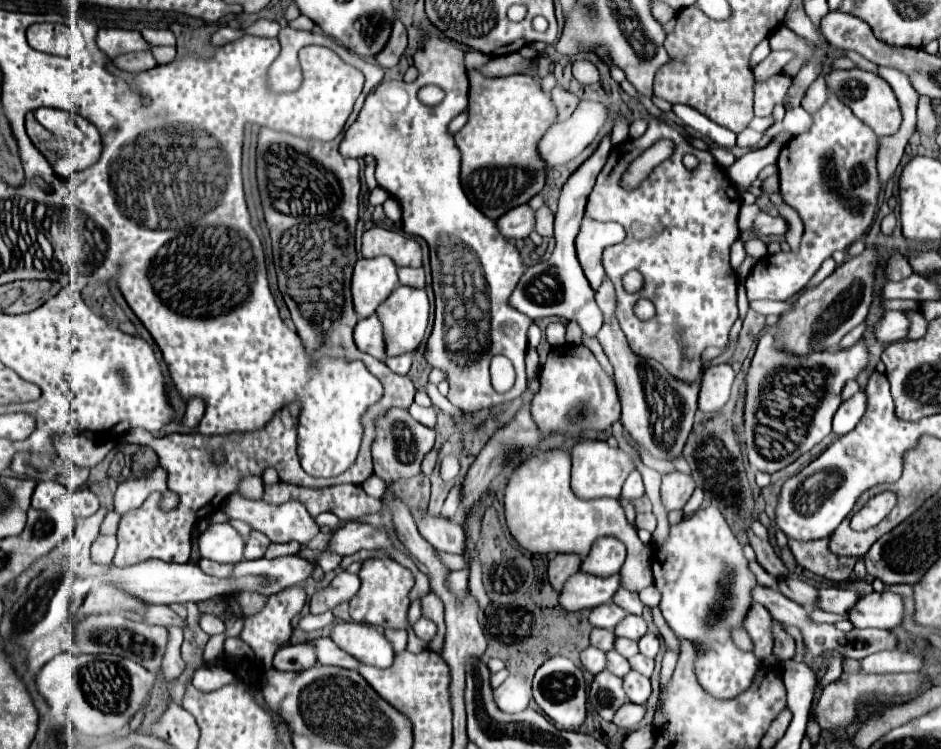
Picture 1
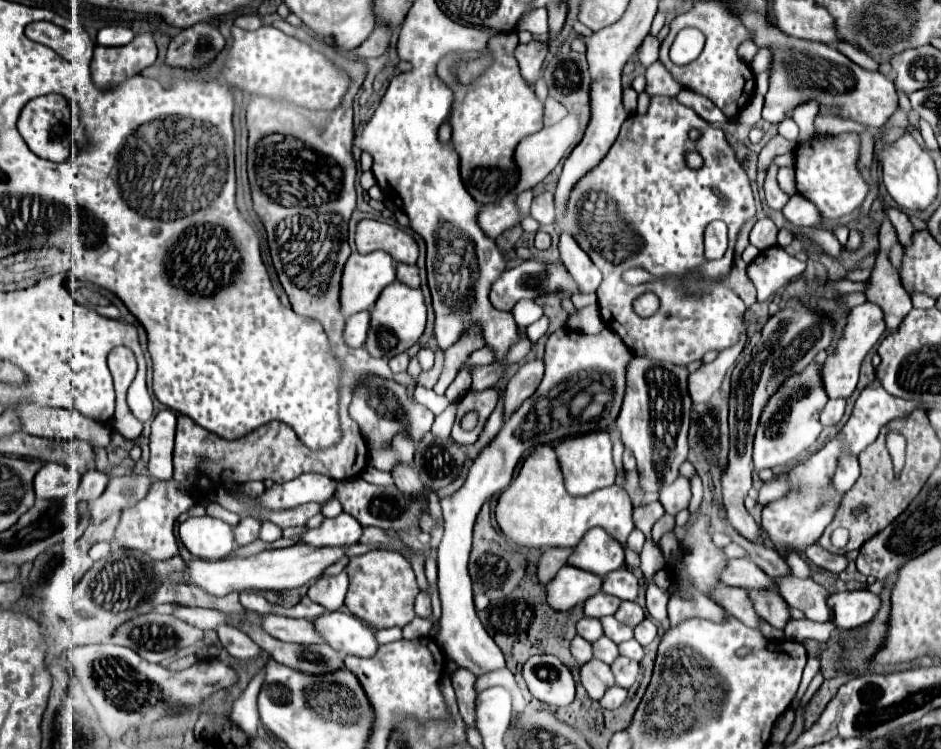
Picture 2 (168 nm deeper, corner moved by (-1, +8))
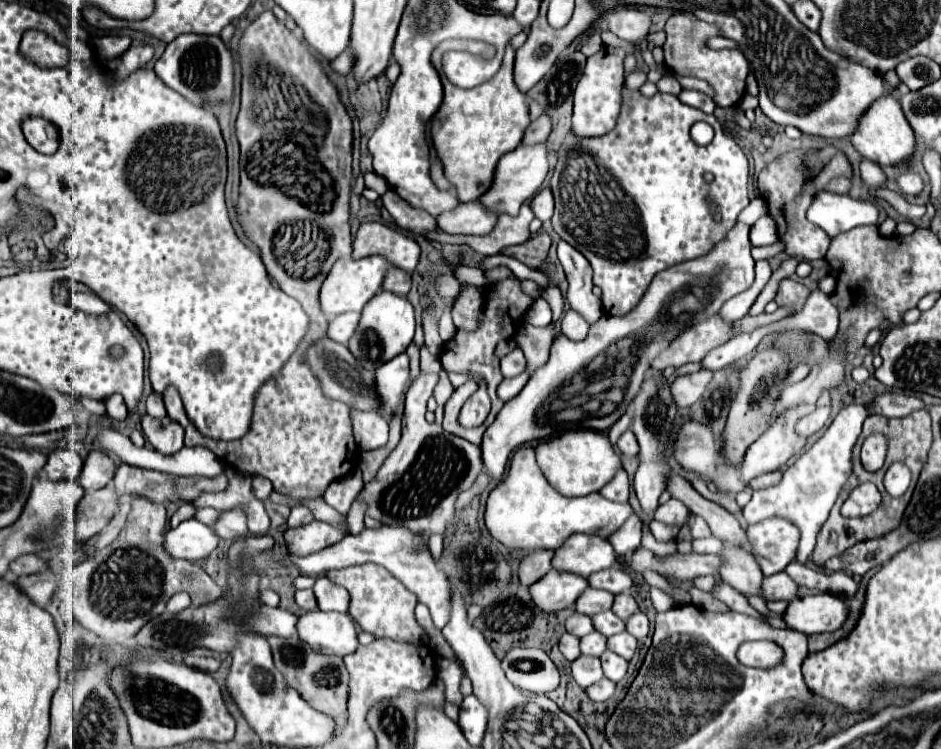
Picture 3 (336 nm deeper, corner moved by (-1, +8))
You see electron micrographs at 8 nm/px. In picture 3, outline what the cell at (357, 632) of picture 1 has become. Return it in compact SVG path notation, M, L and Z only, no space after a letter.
M307 611L297 621L297 635L303 643L323 655L345 657L359 647L355 621L347 613Z

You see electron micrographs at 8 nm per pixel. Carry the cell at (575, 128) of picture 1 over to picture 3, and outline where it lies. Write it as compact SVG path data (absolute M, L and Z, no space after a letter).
M545 143L533 145L533 147L519 145L515 151L503 155L499 159L499 163L495 167L495 179L493 179L491 187L487 189L487 193L483 193L479 197L479 203L495 215L509 213L513 217L519 213L521 203L531 199L539 191L547 171L549 171L549 163L547 163L547 145Z

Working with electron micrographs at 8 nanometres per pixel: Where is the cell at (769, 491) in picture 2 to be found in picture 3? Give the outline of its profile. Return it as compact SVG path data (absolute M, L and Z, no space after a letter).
M847 405L845 409L841 409L839 415L823 433L823 437L809 451L805 451L793 465L785 469L783 481L777 487L753 491L751 501L743 507L743 517L747 523L759 523L765 521L767 517L783 517L795 523L801 533L795 561L801 565L807 563L815 547L819 525L827 521L841 485L851 475L851 449L861 433L861 425L865 419L867 419L865 405Z

